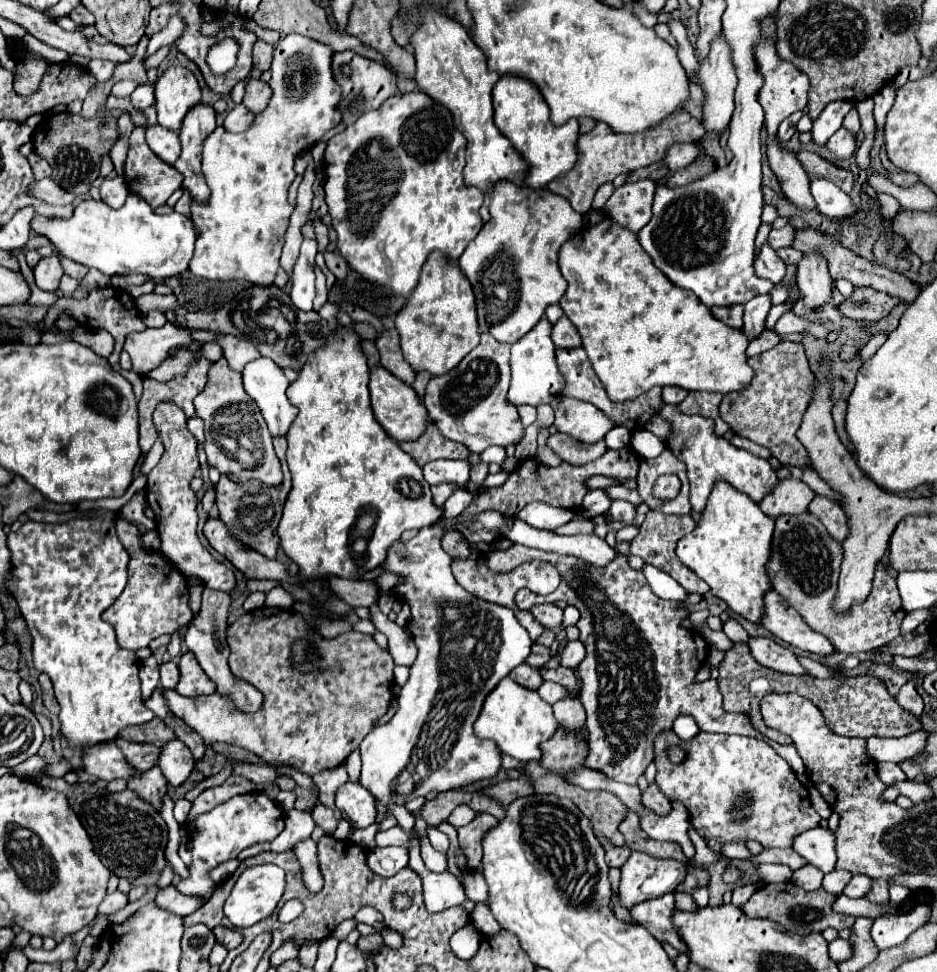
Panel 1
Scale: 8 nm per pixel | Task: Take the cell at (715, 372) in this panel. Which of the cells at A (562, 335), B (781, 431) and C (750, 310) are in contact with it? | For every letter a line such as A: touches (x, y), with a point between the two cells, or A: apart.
A: touches (575, 327)
B: touches (749, 384)
C: touches (745, 334)

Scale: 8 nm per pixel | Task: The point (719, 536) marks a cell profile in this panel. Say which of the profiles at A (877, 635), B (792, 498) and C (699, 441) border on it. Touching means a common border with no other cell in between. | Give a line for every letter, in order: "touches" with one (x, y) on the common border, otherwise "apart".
A: touches (769, 555)
B: touches (765, 512)
C: touches (733, 487)

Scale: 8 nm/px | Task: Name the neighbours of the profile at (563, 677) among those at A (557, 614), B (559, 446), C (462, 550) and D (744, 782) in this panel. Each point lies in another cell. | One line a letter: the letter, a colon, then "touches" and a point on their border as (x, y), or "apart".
A: apart
B: apart
C: apart
D: apart

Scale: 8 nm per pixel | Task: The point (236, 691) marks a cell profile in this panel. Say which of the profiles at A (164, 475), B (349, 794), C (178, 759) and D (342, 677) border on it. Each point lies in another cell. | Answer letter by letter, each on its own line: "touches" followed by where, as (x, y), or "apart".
A: touches (214, 589)
B: apart
C: apart
D: touches (241, 679)

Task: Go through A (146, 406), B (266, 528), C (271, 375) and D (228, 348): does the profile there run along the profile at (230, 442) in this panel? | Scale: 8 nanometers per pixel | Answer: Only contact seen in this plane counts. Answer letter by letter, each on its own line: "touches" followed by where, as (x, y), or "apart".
A: touches (201, 390)
B: touches (257, 478)
C: touches (256, 405)
D: touches (229, 366)

